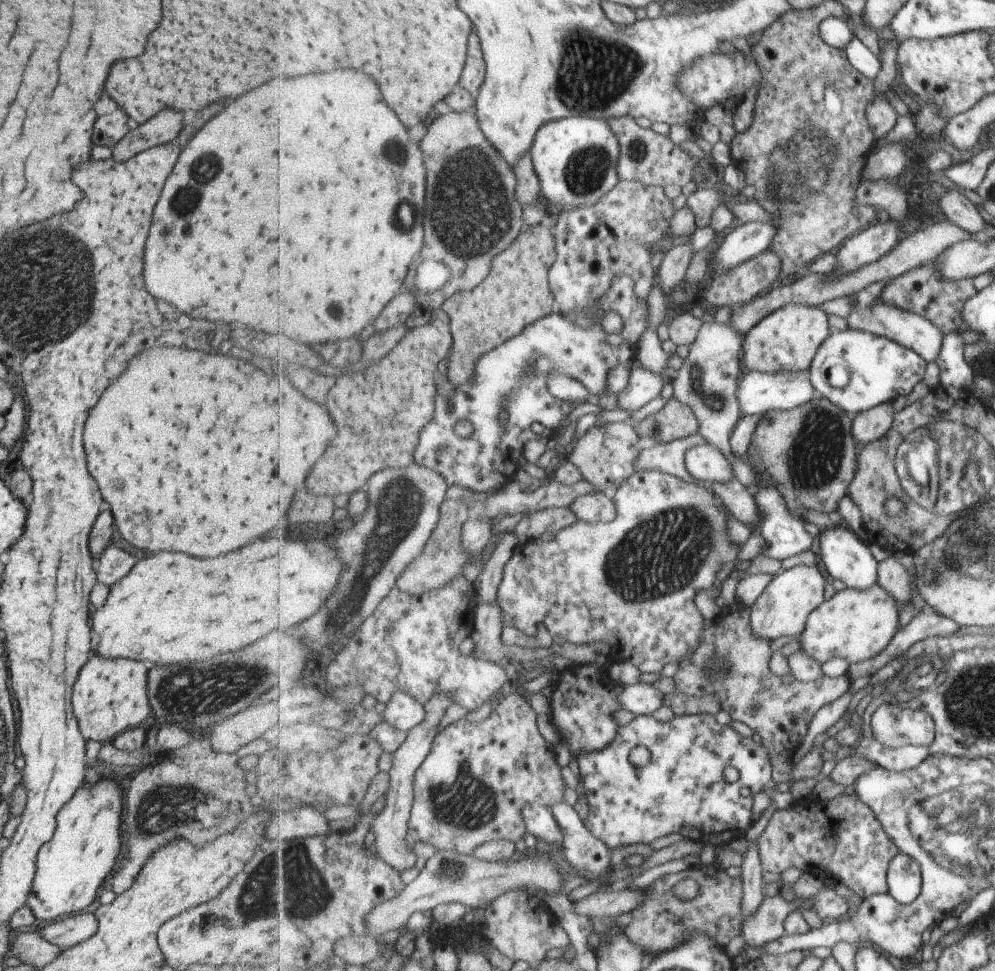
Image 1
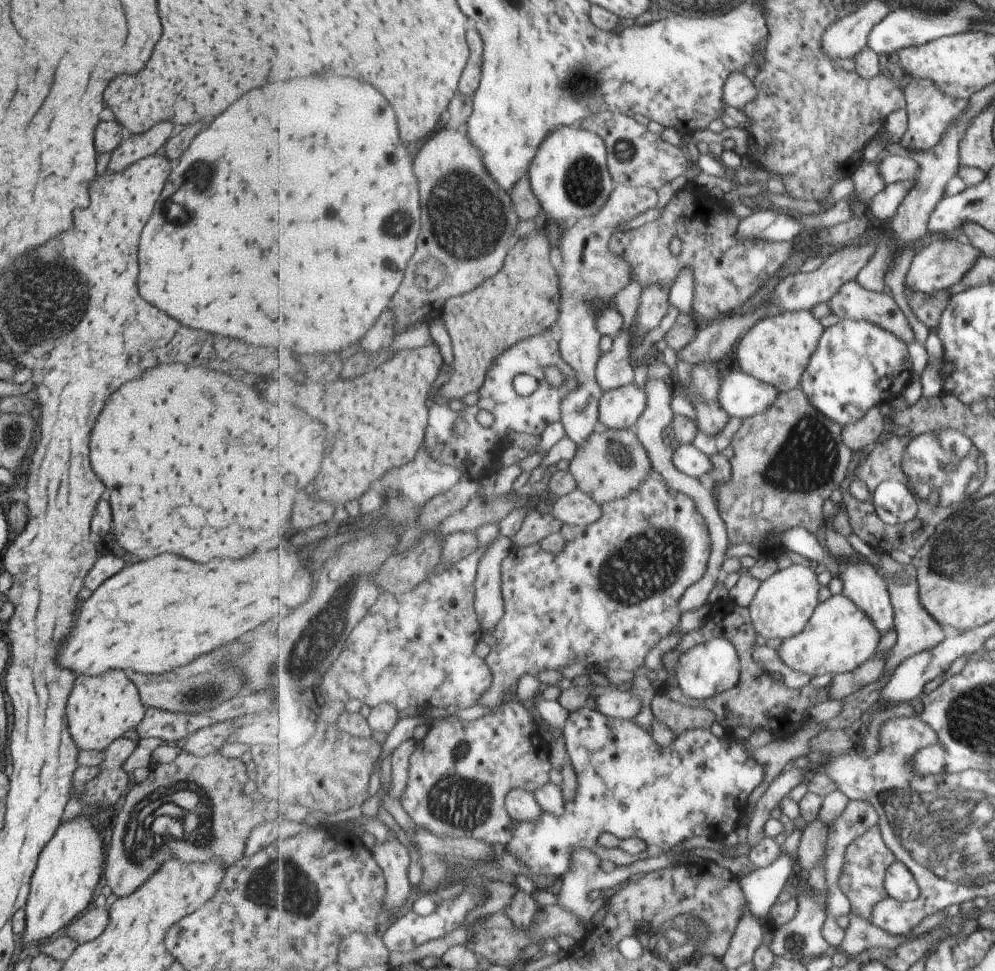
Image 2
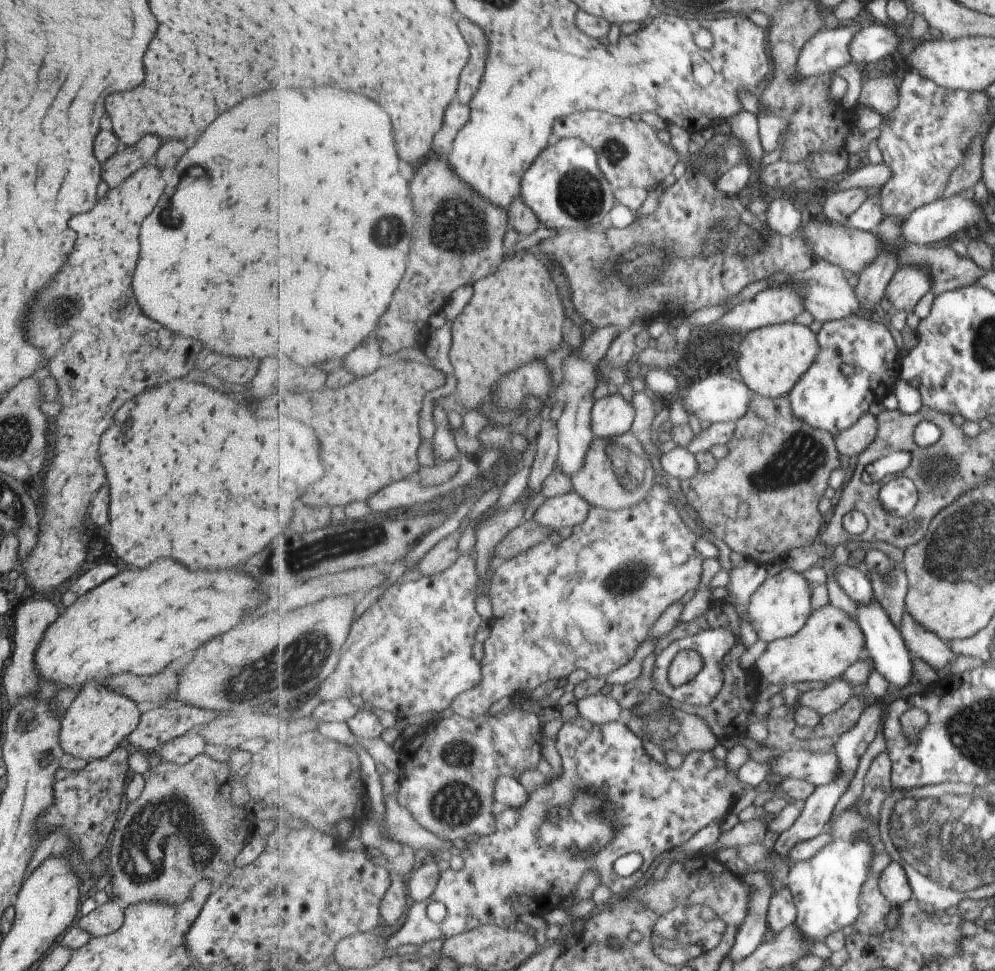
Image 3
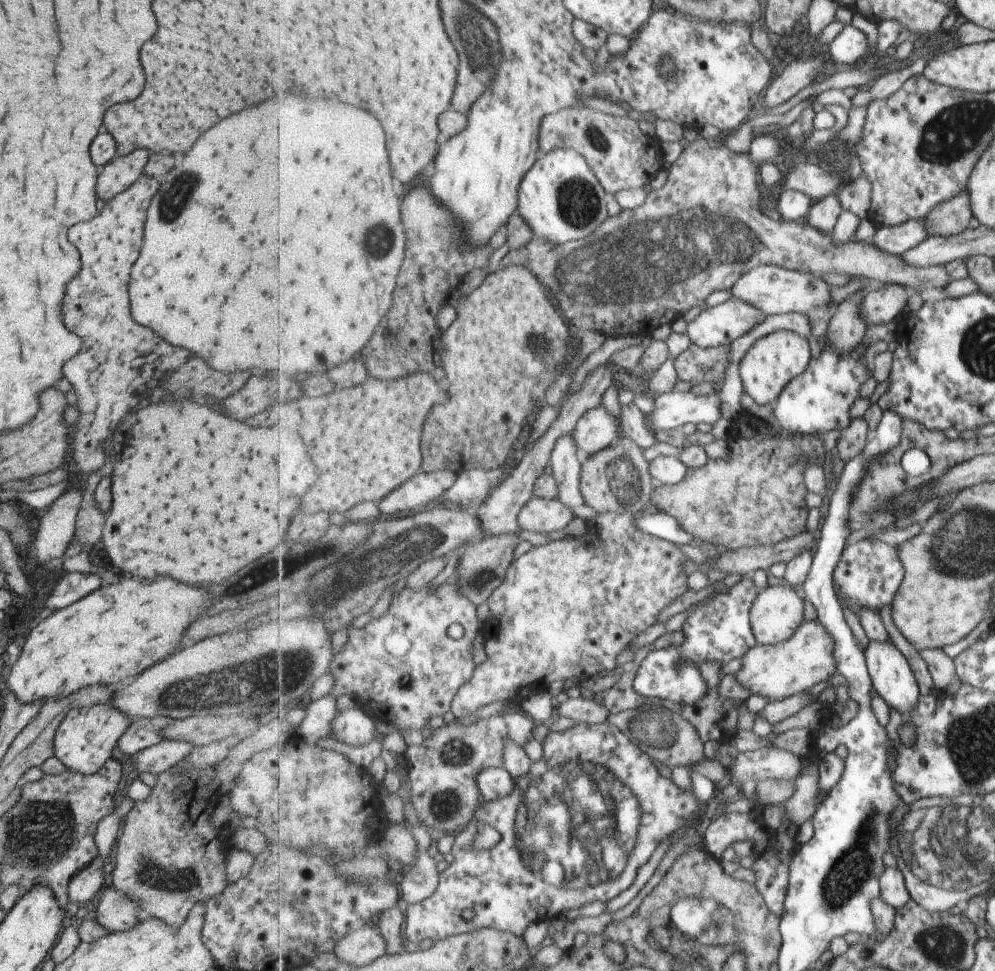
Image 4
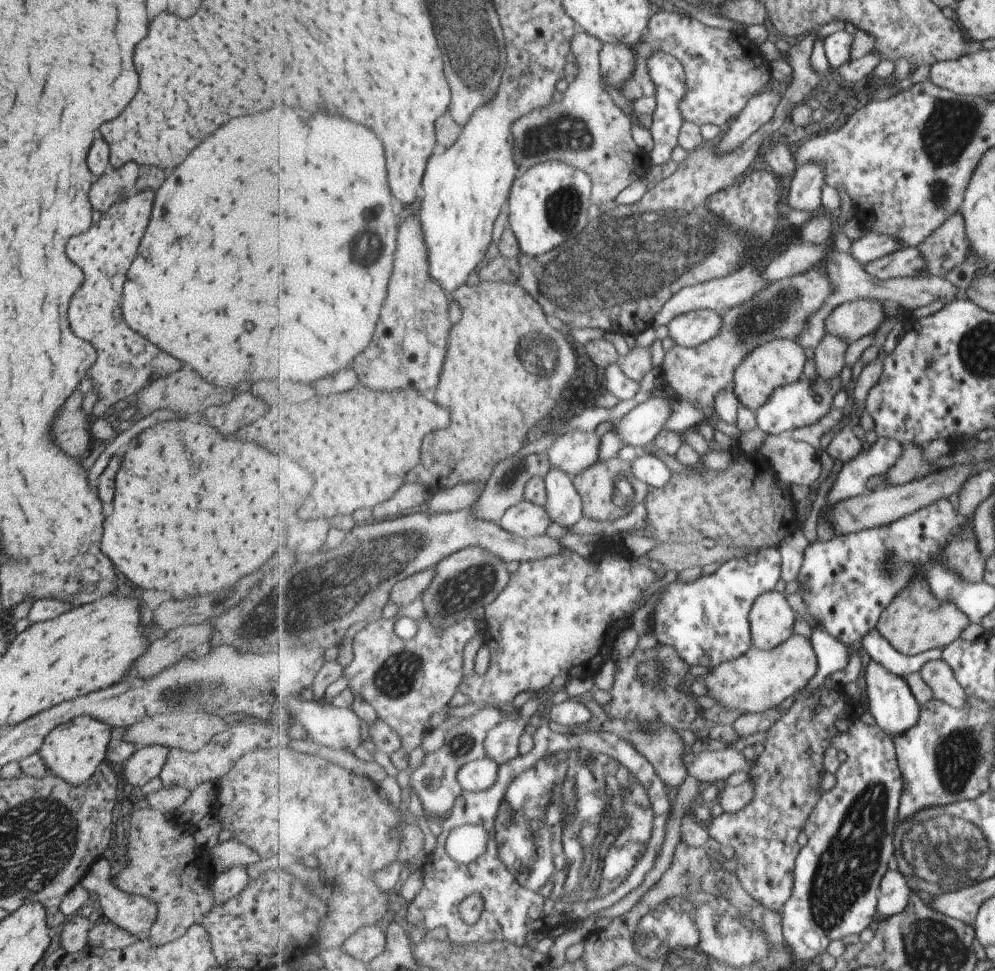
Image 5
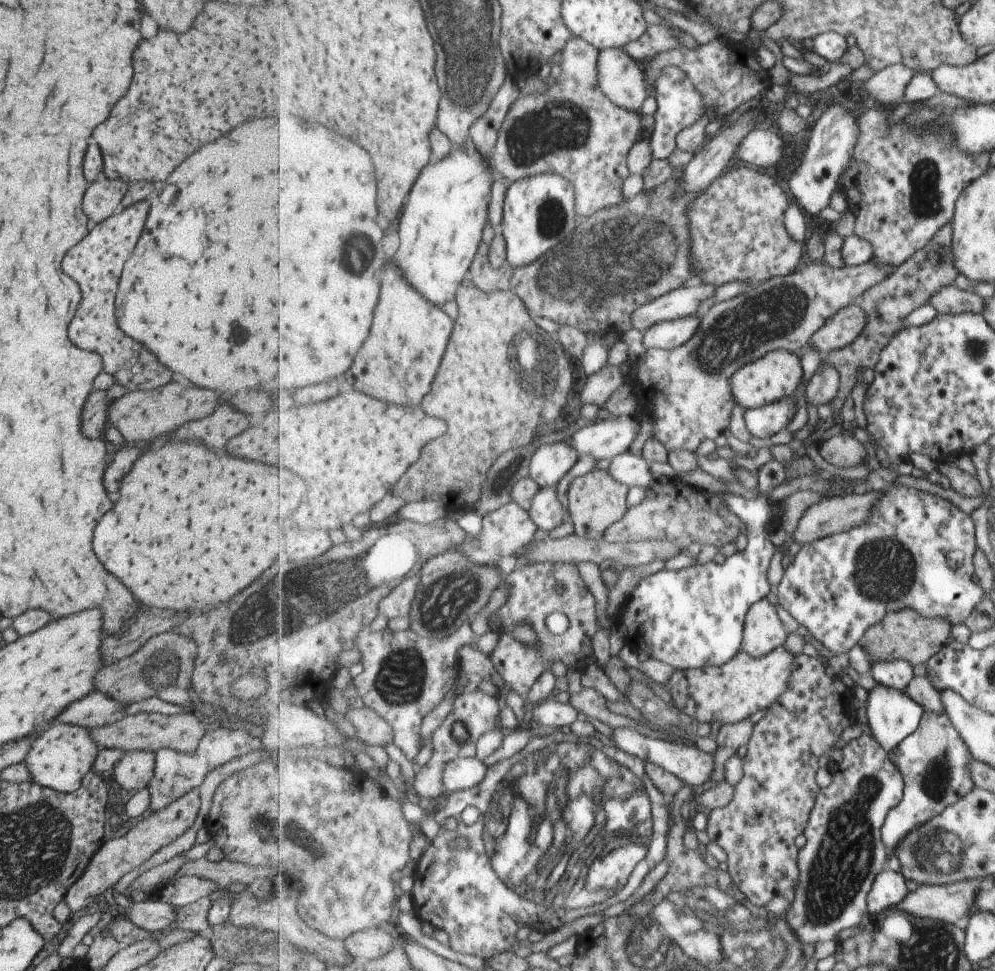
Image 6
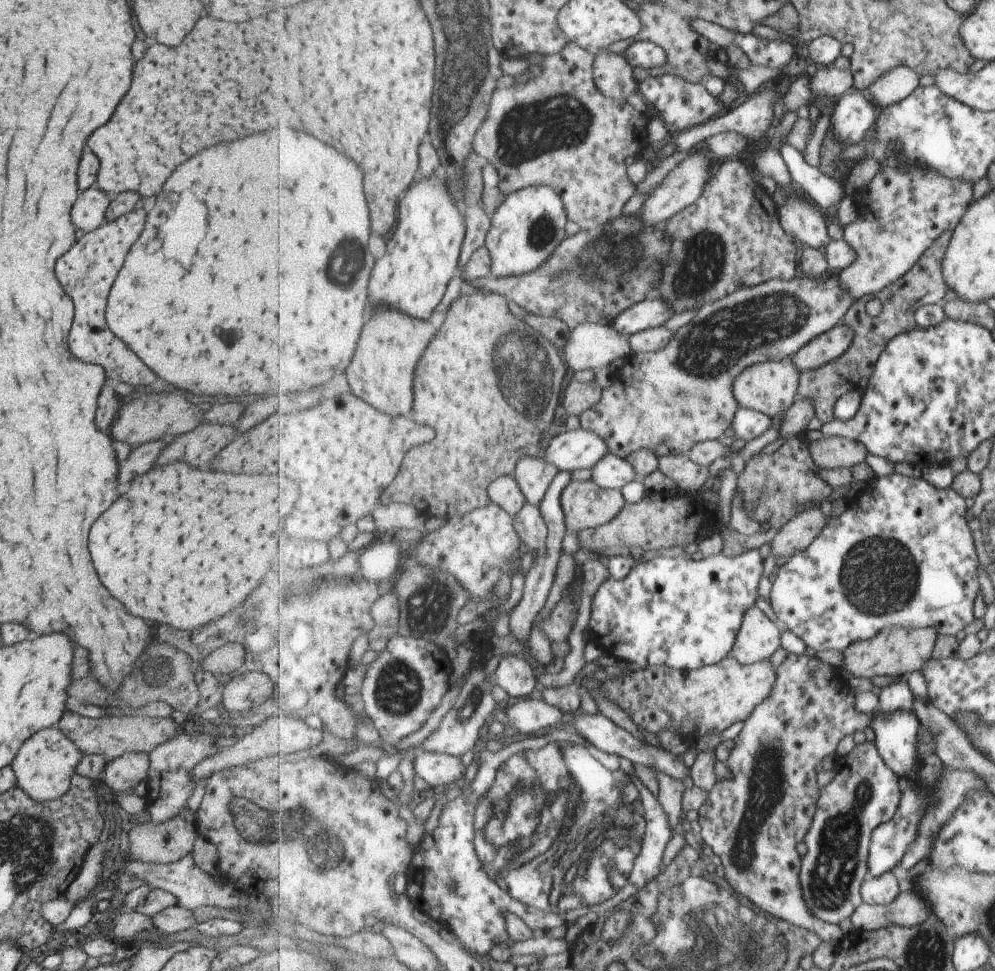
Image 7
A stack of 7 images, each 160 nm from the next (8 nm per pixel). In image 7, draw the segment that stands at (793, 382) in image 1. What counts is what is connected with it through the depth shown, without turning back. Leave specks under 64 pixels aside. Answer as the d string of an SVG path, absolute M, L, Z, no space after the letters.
M580 427L553 437L545 454L560 470L575 472L581 468L593 469L609 452L607 441L596 432Z

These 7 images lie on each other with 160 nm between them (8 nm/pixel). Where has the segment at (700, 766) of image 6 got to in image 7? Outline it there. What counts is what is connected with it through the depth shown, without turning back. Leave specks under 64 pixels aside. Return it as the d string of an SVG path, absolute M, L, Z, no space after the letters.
M599 712L594 715L578 715L571 721L573 727L585 740L593 743L598 749L609 754L617 754L621 757L627 757L632 760L635 765L647 765L653 767L657 771L664 772L666 775L676 779L685 780L692 773L692 767L685 764L685 760L681 755L675 755L669 750L665 750L660 745L654 746L647 743L643 739L637 738L632 732L626 728L619 726L614 720Z

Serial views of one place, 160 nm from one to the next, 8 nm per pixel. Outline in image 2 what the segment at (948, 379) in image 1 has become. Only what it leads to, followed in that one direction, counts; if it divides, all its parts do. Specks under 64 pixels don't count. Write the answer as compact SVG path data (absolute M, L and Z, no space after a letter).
M931 329L931 336L923 345L928 353L928 362L921 375L923 397L937 397L942 392L942 385L946 375L943 373L944 348L939 335Z

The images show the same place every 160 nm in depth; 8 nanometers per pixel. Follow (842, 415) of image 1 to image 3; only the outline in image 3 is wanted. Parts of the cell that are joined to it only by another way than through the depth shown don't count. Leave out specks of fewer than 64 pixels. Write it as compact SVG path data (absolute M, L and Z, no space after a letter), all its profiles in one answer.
M755 393L752 396L752 405L749 407L748 413L743 418L740 418L737 423L738 427L736 428L735 436L727 444L728 455L718 460L717 468L713 472L700 470L693 478L682 481L681 489L686 495L690 506L697 512L698 517L711 530L715 538L722 540L731 550L741 552L747 560L753 560L760 565L768 566L775 562L781 562L791 550L803 548L803 546L811 546L813 542L818 540L825 527L823 514L819 512L819 502L823 500L823 496L825 496L825 492L829 488L831 474L837 468L841 468L841 453L834 434L811 426L794 413L790 395L785 395L781 398L771 398Z

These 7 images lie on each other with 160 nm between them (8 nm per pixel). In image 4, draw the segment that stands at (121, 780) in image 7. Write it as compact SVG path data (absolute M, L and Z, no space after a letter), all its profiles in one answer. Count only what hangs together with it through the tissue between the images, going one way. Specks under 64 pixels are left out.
M161 739L158 743L135 754L137 772L150 772L157 776L169 771L193 750L194 744L181 739Z

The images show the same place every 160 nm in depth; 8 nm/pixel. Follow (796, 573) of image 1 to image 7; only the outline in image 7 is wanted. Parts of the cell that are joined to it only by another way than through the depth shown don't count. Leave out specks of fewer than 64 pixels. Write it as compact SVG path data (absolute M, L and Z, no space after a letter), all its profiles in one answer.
M750 608L731 654L746 665L770 659L781 648L781 632L780 623L769 620L761 608Z

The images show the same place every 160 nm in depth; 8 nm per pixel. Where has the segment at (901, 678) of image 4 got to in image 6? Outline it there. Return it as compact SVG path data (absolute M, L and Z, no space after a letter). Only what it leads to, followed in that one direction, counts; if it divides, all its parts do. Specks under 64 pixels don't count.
M883 684L877 685L869 691L869 706L867 708L869 726L874 739L876 739L882 748L888 753L893 752L895 748L899 748L911 734L914 734L922 724L923 714L925 710L921 704L911 700L904 692L899 692L895 688L887 688Z

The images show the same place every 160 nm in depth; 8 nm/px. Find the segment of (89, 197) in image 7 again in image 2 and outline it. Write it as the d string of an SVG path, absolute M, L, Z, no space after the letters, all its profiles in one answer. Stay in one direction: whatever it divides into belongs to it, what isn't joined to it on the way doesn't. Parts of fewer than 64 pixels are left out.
M161 122L157 126L151 126L145 132L131 134L129 138L122 140L121 144L111 152L107 170L109 172L122 171L139 159L157 152L159 146L166 143L171 130L173 130L173 126L169 122Z

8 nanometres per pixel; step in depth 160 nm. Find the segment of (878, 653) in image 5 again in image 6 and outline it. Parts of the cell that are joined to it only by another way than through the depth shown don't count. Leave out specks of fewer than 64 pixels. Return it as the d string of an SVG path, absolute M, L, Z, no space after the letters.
M873 660L870 674L877 683L904 693L918 675L917 669L907 660L893 660L893 662L875 662Z

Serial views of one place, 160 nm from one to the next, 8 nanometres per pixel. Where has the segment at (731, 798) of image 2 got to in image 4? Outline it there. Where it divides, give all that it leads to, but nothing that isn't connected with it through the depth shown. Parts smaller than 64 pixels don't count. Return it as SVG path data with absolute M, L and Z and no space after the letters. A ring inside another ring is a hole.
M607 722L600 725L588 725L585 723L577 723L565 731L553 731L548 734L545 741L542 743L544 748L544 757L536 763L532 763L532 769L527 776L514 779L516 782L515 790L507 797L494 801L483 799L483 804L476 812L475 825L471 826L471 822L464 826L461 830L455 833L455 842L451 853L454 861L449 864L442 872L439 873L440 883L433 896L426 898L423 902L408 905L406 908L406 927L404 936L406 940L421 944L425 940L432 940L436 943L440 939L444 939L453 935L460 935L469 931L476 931L483 927L491 927L500 931L509 931L521 937L525 932L525 928L532 922L549 920L552 923L558 916L563 916L567 912L585 913L581 906L583 904L595 902L599 900L606 904L611 902L613 898L617 898L621 892L625 892L627 888L633 886L637 872L641 866L645 866L649 862L649 858L653 856L653 852L659 848L661 842L665 842L667 838L671 838L671 834L675 834L679 828L683 828L686 824L694 826L700 816L705 814L707 810L707 801L701 801L693 791L682 790L679 786L673 783L673 780L663 776L657 768L656 761L651 755L643 752L637 744L633 744L623 732L621 728L614 722ZM477 824L489 824L495 830L502 834L501 842L498 842L493 848L485 849L484 851L476 851L472 845L475 842L475 834L478 832ZM465 908L471 908L474 913L474 919L467 922L461 914Z

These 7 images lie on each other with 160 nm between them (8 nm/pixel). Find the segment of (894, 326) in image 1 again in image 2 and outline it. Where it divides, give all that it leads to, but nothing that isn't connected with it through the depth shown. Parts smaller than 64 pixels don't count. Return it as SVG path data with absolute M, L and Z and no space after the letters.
M856 281L848 282L841 287L841 290L828 300L828 306L831 313L838 316L839 319L854 319L857 321L869 321L879 325L882 329L892 332L905 342L917 342L916 334L913 330L910 318L904 313L904 310L897 304L893 294L885 292L875 292L871 289L865 289Z

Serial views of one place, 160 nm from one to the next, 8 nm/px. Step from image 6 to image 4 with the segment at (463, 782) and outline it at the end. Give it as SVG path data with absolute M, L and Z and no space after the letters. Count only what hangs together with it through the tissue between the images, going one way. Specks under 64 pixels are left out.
M505 767L485 768L479 773L478 785L487 801L507 798L516 787L513 775Z

